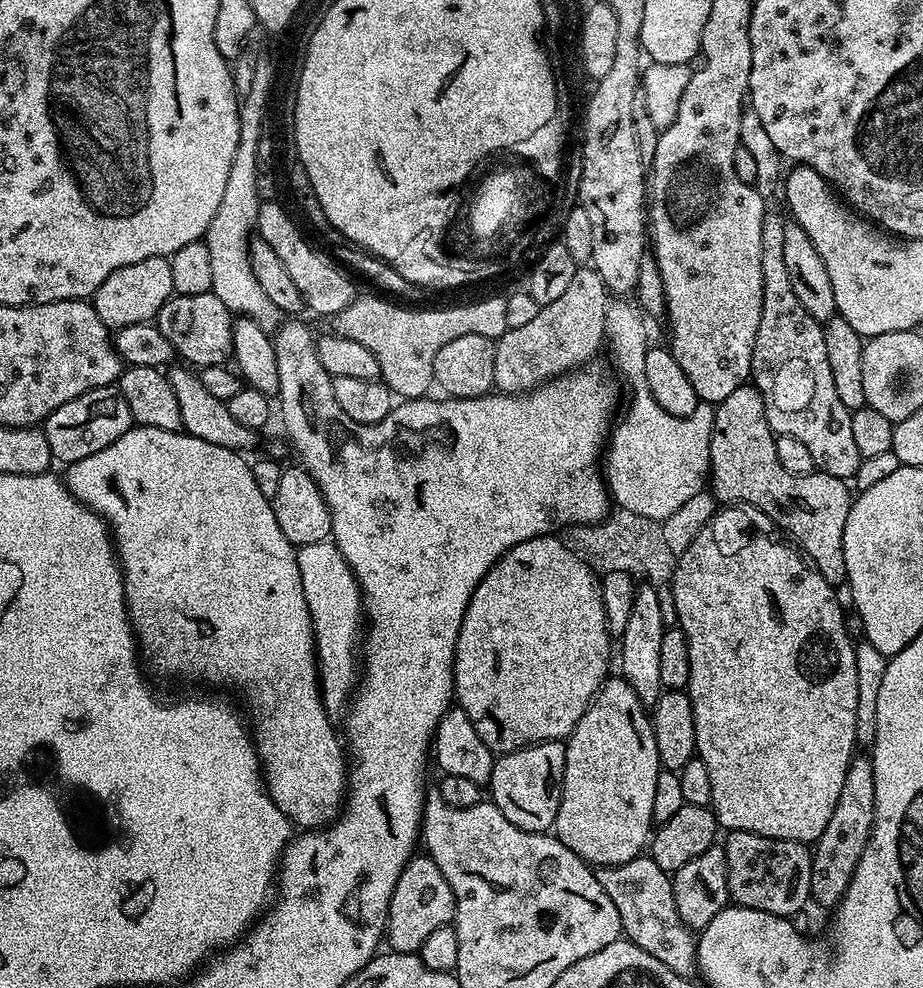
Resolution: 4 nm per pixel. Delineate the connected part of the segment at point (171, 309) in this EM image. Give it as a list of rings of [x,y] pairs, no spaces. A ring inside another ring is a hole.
[[[214,293],[186,294],[178,296],[173,294],[162,306],[162,310],[154,321],[156,328],[166,334],[173,353],[180,356],[189,365],[197,369],[215,364],[224,364],[232,354],[232,321],[233,313],[222,306],[222,298]],[[192,363],[192,364],[191,364]]]

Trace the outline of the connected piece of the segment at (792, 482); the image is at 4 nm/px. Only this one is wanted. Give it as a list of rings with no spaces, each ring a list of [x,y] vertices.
[[[751,383],[742,385],[730,398],[715,405],[714,426],[712,427],[712,441],[710,442],[710,491],[721,505],[749,504],[762,510],[777,524],[799,547],[805,556],[811,560],[813,566],[834,586],[840,586],[848,579],[846,574],[846,554],[842,534],[846,530],[846,518],[852,509],[853,493],[848,493],[848,484],[822,471],[814,471],[803,476],[790,474],[790,470],[782,467],[778,462],[776,436],[772,427],[768,425],[766,404],[762,394]]]

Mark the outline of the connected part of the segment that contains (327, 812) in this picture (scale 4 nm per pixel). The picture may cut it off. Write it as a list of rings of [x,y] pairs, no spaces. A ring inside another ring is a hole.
[[[133,426],[126,434],[122,434],[122,438],[110,442],[106,450],[98,450],[98,454],[90,454],[90,458],[82,458],[67,465],[66,483],[74,498],[81,500],[91,512],[104,517],[112,533],[114,551],[120,561],[120,573],[124,576],[124,599],[128,601],[132,634],[136,638],[139,655],[143,659],[145,656],[149,666],[160,676],[181,676],[184,680],[197,680],[200,684],[236,687],[244,695],[244,700],[252,711],[252,732],[256,735],[254,751],[262,769],[268,796],[297,829],[315,830],[333,823],[342,811],[348,782],[346,748],[338,732],[336,737],[336,732],[328,721],[328,712],[324,709],[326,701],[320,690],[320,670],[316,667],[316,630],[310,610],[306,606],[306,594],[302,590],[297,549],[278,527],[272,502],[254,483],[251,463],[240,456],[243,455],[239,451],[214,446],[214,442],[202,442],[202,438],[189,436],[183,430],[171,432]]]

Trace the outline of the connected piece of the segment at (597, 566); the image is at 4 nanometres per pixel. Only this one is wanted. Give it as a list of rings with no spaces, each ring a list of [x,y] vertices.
[[[617,509],[609,513],[608,516],[594,525],[569,525],[561,531],[560,539],[576,557],[587,562],[588,567],[599,575],[622,570],[633,576],[642,574],[649,579],[647,581],[651,585],[661,586],[660,584],[667,585],[671,581],[672,571],[676,569],[678,556],[666,546],[664,535],[662,535],[662,522],[644,518],[640,514],[633,514],[624,509]]]

